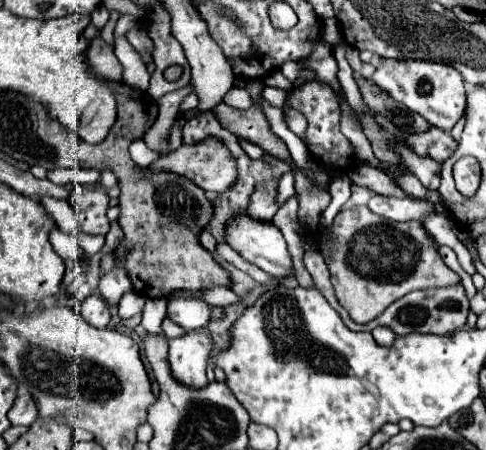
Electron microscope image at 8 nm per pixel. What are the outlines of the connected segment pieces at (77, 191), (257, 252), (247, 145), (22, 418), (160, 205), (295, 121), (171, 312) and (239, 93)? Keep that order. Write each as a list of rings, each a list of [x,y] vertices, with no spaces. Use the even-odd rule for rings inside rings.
[[[101,183],[77,185],[67,201],[77,215],[81,233],[105,235],[109,231],[109,195],[107,189],[101,187]]]
[[[245,215],[239,217],[237,221],[233,221],[227,229],[227,239],[231,243],[231,247],[249,263],[257,265],[259,269],[263,269],[265,273],[269,273],[271,277],[277,279],[285,279],[291,277],[293,271],[293,261],[291,261],[291,253],[287,251],[287,243],[281,235],[281,231],[273,225],[273,223],[265,223],[265,221],[255,221],[253,217]]]
[[[239,139],[239,143],[241,143],[243,151],[245,151],[251,159],[263,159],[263,157],[265,157],[265,151],[263,151],[259,145],[255,145],[255,143],[251,143],[251,141],[245,141],[245,139]]]
[[[23,393],[15,399],[11,411],[9,411],[9,421],[11,425],[31,425],[37,419],[37,405],[29,393]]]
[[[151,173],[151,193],[123,193],[119,209],[119,225],[125,239],[113,253],[103,255],[101,275],[123,267],[133,291],[149,299],[167,297],[173,291],[203,291],[213,285],[231,289],[229,273],[199,243],[201,231],[213,215],[213,203],[193,181],[177,173]]]
[[[287,107],[285,112],[287,115],[287,126],[291,131],[293,131],[293,133],[303,139],[307,129],[307,120],[305,119],[304,115],[298,111],[295,111],[294,109],[291,109],[290,107]]]
[[[169,297],[167,299],[167,317],[181,325],[187,333],[201,329],[209,323],[209,305],[203,299],[185,299],[185,297]]]
[[[233,87],[231,91],[227,91],[227,97],[223,99],[223,103],[229,107],[235,107],[235,109],[247,109],[251,105],[251,97],[245,89]]]

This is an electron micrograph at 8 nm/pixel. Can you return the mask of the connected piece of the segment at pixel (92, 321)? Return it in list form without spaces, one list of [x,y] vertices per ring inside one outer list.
[[[89,295],[81,303],[79,313],[83,315],[83,319],[87,319],[89,325],[99,327],[99,329],[107,327],[109,321],[111,321],[111,309],[109,309],[109,305],[99,295]]]

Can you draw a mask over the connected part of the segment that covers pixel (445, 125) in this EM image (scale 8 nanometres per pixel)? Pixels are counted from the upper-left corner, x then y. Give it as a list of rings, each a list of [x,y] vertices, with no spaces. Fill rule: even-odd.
[[[381,59],[373,77],[381,89],[385,89],[393,99],[407,105],[411,111],[419,113],[429,121],[429,125],[443,131],[451,131],[453,125],[461,119],[467,105],[465,81],[457,69],[443,65],[441,61],[419,61],[419,59]]]

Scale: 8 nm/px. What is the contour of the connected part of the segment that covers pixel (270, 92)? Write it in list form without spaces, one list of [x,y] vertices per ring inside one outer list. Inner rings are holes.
[[[265,87],[263,89],[263,99],[271,105],[271,107],[283,107],[285,99],[287,99],[287,93],[281,91],[281,89],[275,89],[275,87]]]

